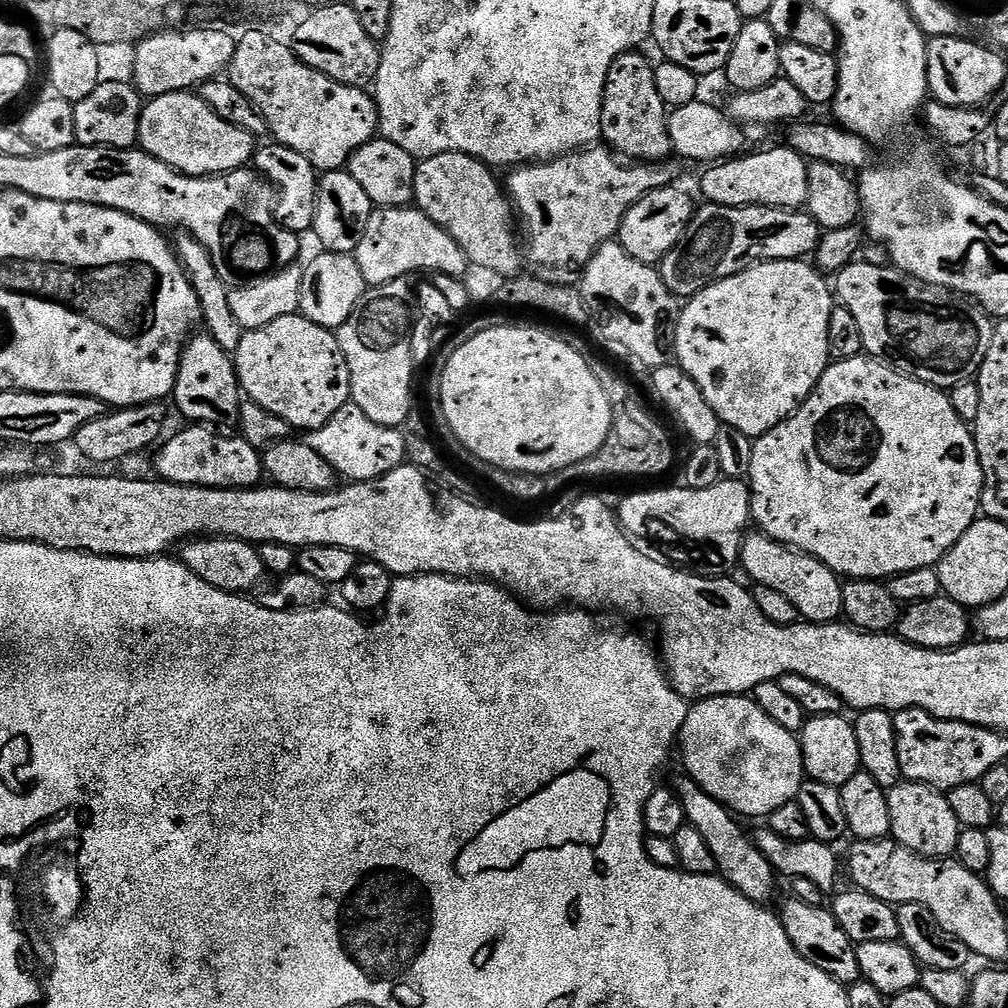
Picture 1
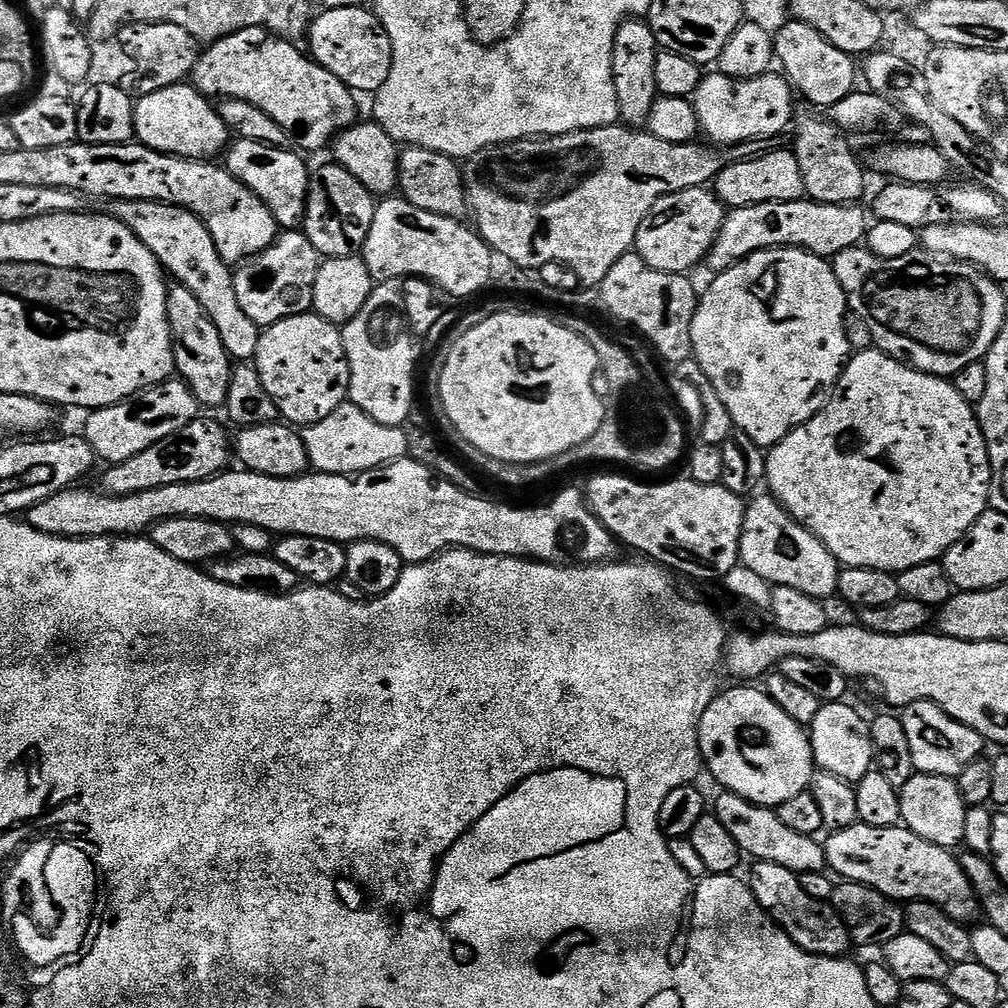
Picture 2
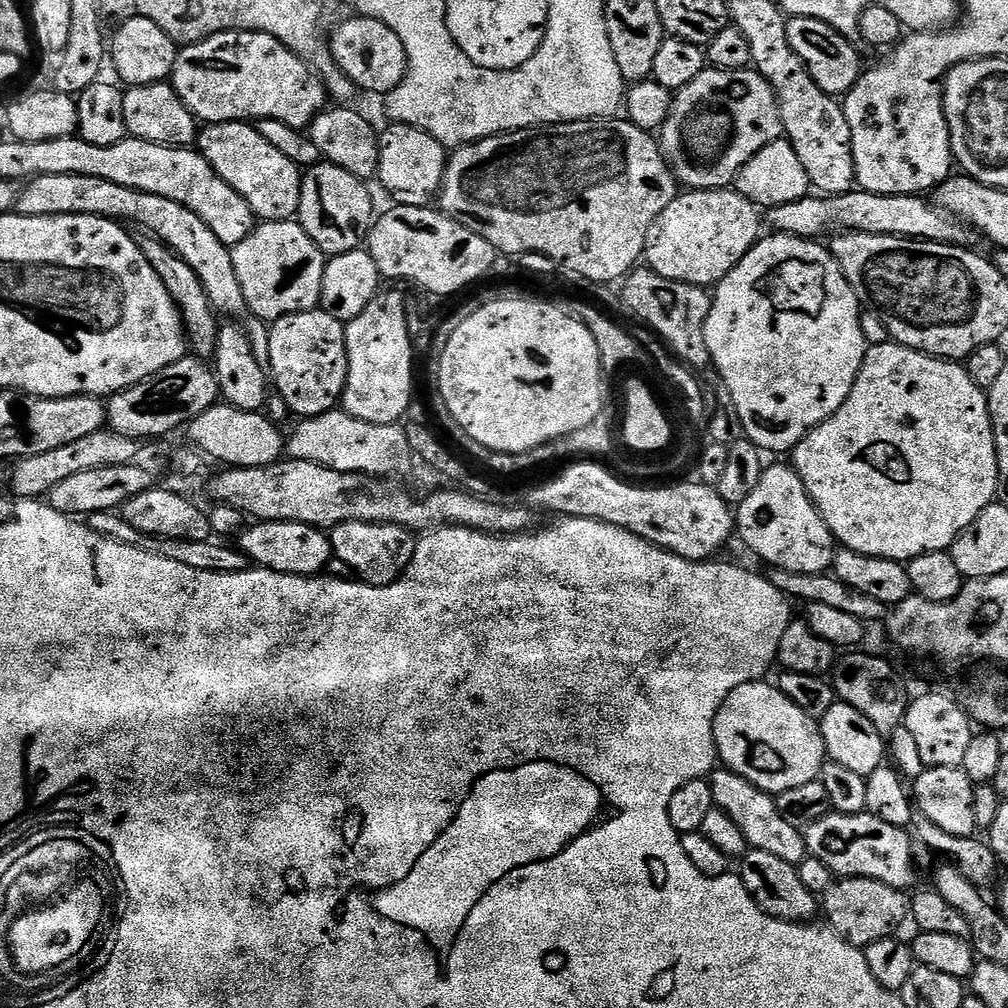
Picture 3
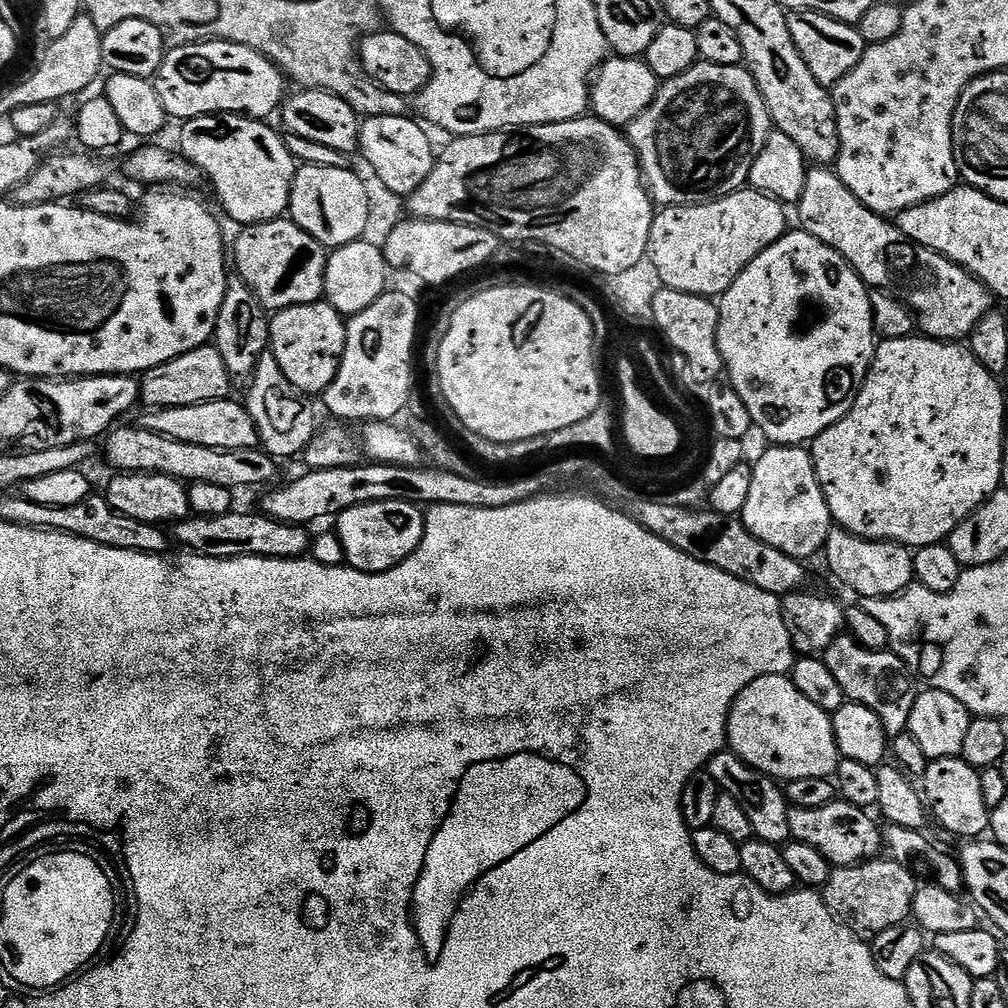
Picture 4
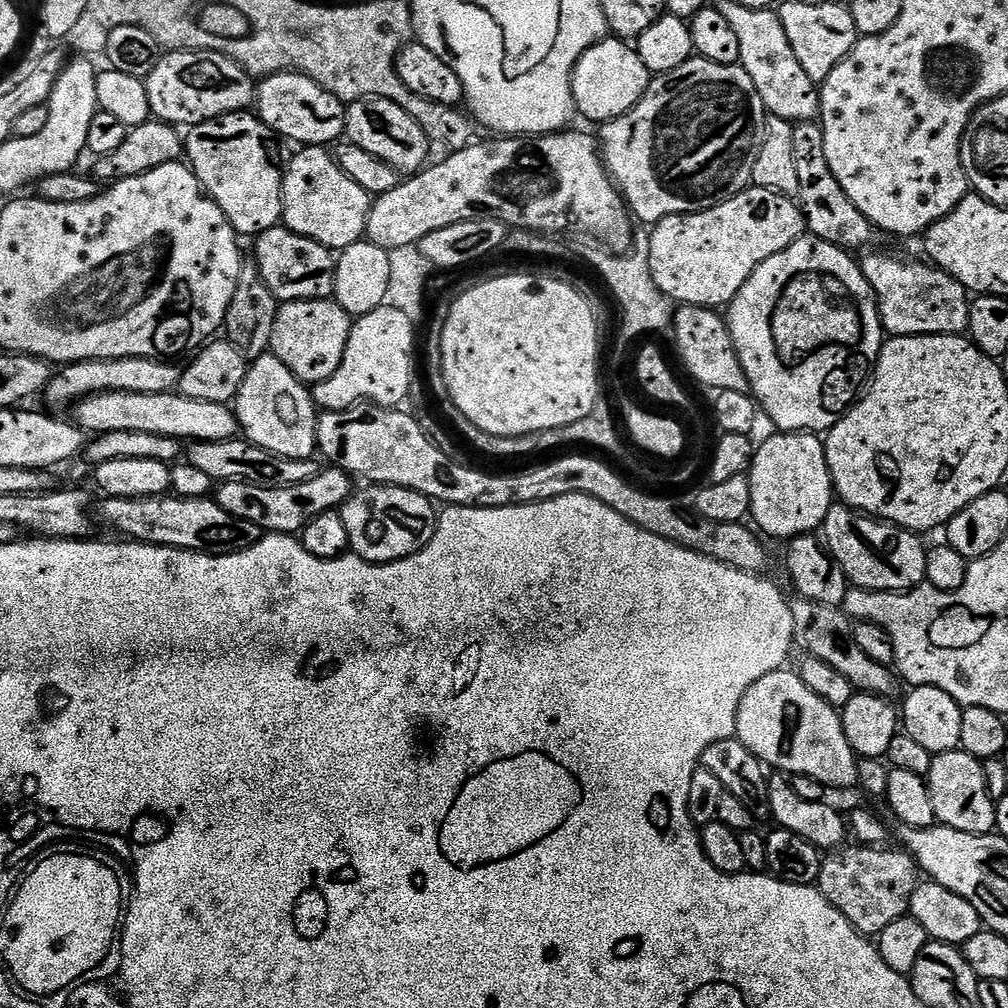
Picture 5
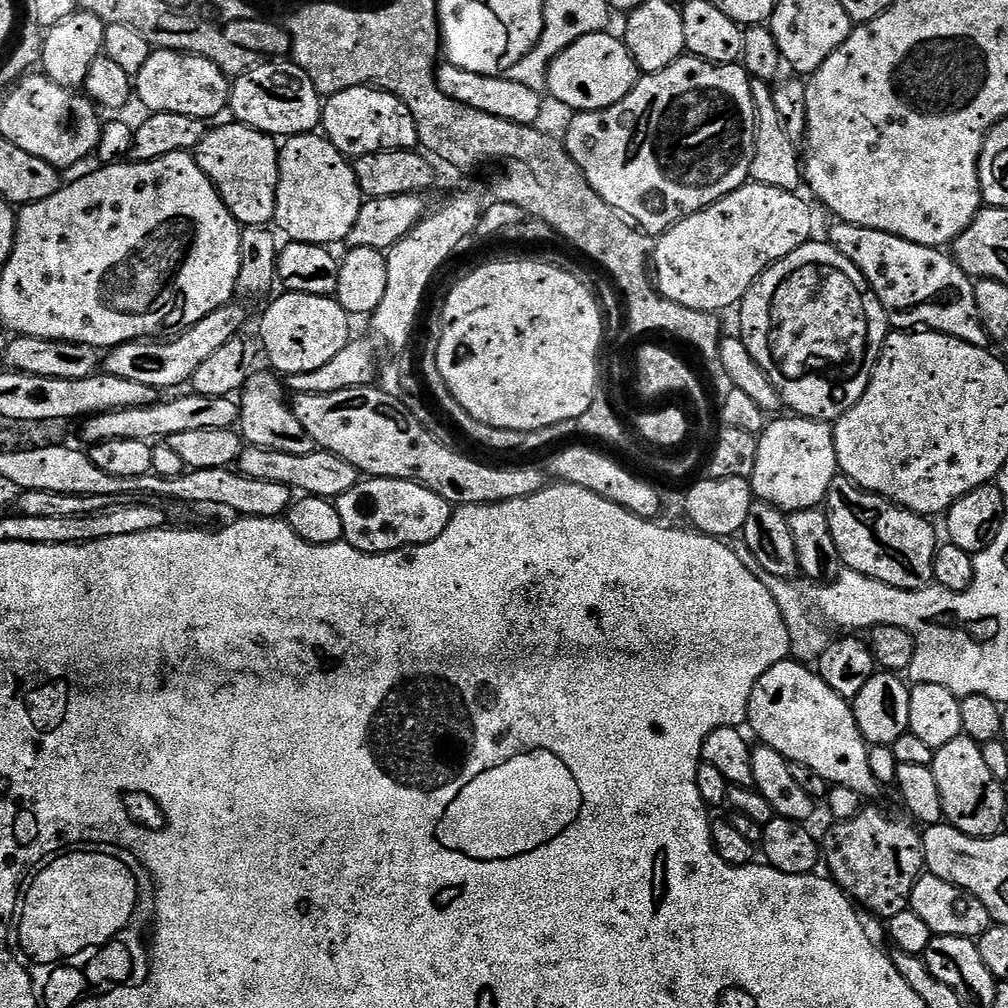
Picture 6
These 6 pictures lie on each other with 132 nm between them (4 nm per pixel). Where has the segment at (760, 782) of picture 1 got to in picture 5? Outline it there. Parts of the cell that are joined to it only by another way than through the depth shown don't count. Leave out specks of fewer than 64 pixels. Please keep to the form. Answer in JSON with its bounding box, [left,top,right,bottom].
[735,670,860,789]

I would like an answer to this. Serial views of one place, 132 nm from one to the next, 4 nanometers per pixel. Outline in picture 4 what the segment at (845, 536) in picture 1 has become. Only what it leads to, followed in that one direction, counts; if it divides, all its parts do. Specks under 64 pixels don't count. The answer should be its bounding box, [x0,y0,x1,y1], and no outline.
[810,334,1004,550]

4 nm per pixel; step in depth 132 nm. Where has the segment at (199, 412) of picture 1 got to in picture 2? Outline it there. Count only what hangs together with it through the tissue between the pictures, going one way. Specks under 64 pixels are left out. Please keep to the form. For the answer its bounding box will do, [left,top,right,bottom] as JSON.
[166,283,234,409]

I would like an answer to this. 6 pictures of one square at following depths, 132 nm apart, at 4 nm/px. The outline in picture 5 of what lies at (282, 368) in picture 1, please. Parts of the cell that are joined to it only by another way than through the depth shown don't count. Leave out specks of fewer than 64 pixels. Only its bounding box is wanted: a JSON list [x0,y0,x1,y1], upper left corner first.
[270,299,353,386]

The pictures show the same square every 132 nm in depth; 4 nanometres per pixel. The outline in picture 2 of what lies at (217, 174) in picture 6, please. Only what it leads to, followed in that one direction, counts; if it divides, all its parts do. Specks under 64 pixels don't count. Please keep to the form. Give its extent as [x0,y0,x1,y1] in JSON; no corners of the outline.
[227,138,310,230]

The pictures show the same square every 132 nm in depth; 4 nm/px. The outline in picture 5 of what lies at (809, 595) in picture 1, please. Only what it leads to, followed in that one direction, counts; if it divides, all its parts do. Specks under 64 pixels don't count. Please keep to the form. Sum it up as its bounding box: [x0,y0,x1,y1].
[746,432,834,542]

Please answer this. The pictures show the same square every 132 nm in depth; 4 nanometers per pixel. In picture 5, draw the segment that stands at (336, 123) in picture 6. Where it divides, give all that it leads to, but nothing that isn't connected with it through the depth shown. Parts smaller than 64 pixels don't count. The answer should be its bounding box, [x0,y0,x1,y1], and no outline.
[344,100,430,174]

